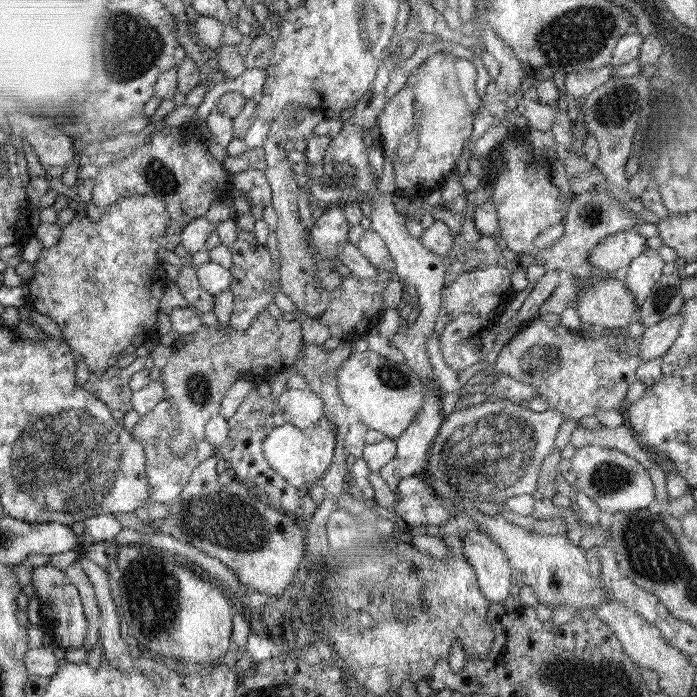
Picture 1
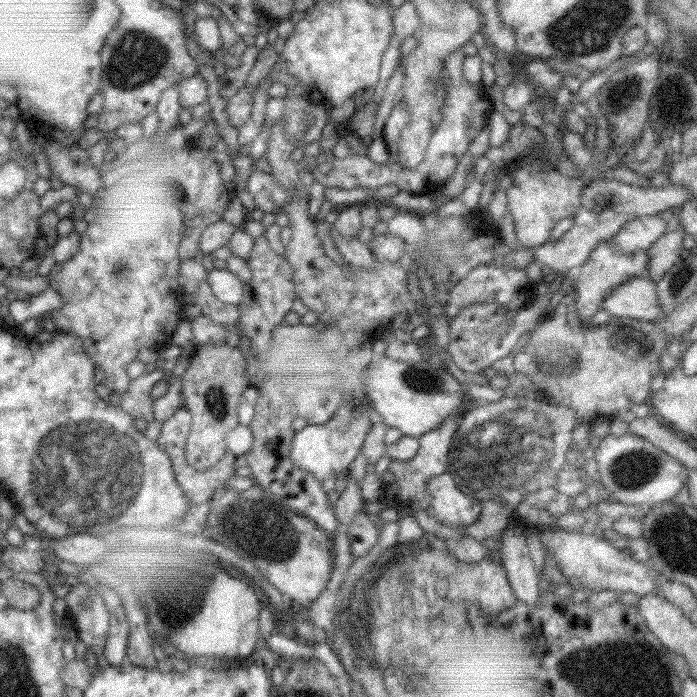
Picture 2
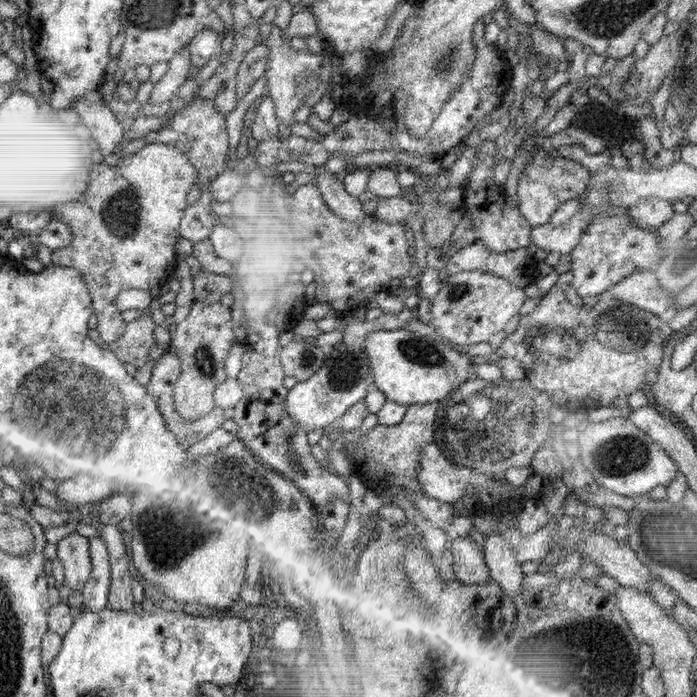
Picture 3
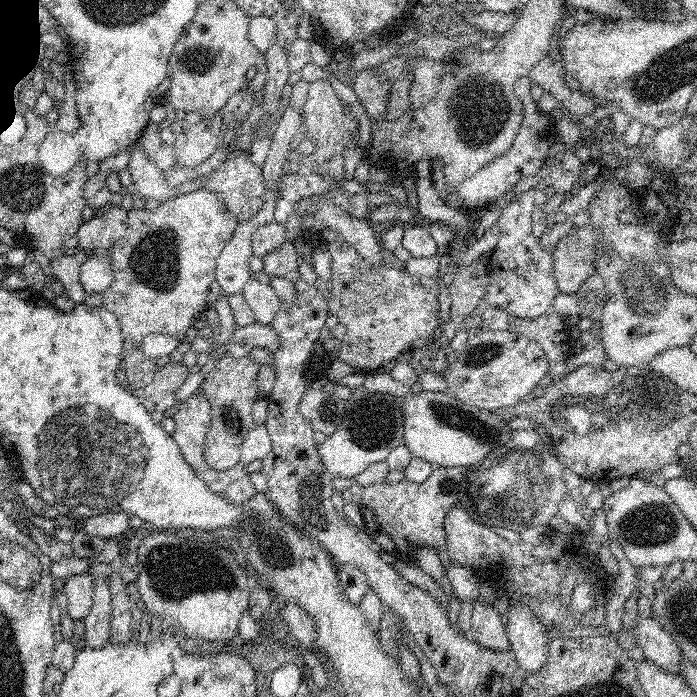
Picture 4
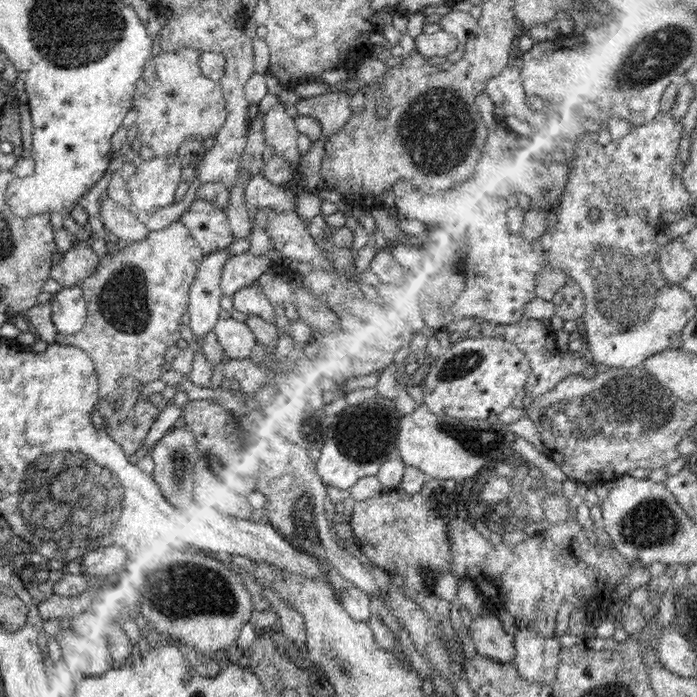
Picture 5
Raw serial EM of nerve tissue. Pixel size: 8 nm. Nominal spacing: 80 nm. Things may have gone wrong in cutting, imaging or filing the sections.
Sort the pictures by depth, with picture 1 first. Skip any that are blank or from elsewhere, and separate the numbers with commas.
1, 2, 3, 4, 5

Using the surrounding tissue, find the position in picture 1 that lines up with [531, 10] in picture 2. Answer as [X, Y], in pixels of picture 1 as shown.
[528, 17]

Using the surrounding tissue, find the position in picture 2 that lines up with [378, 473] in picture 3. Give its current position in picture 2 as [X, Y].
[399, 508]

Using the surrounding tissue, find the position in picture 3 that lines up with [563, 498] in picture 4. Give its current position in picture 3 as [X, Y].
[541, 433]

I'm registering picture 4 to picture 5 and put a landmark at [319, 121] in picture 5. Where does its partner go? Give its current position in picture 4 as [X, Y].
[360, 93]

